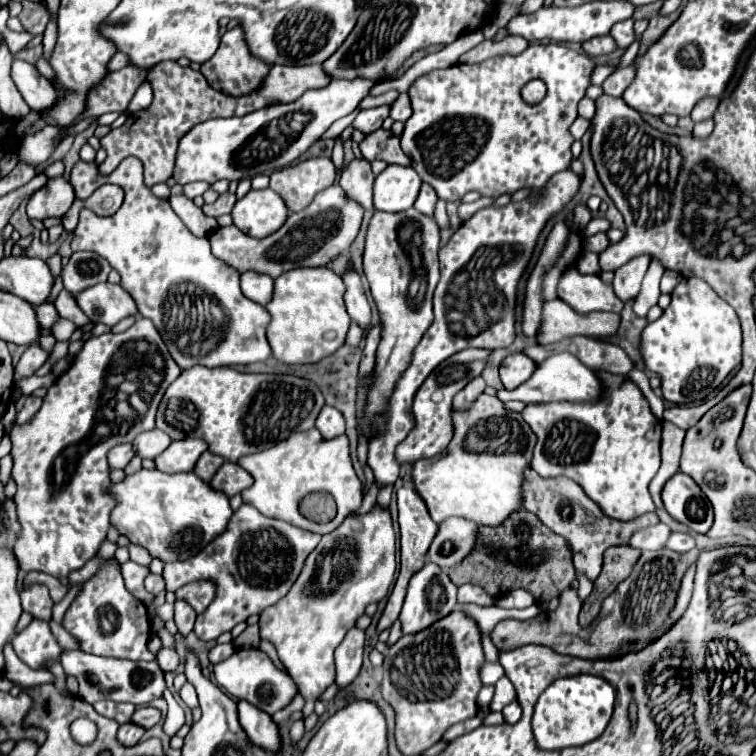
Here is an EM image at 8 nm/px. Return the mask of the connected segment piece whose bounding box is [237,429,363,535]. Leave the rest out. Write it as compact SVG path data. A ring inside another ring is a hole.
M317 429L295 433L283 443L277 443L275 447L263 453L245 455L243 459L237 461L237 465L241 465L253 477L253 485L241 493L243 503L253 505L265 517L287 521L305 531L313 531L319 535L335 531L345 521L347 515L355 513L361 507L361 501L363 501L361 497L363 487L353 471L351 457L349 457L349 439L345 435L323 439ZM313 491L327 491L335 497L335 503L337 503L335 523L331 521L327 525L311 523L297 511L299 501Z

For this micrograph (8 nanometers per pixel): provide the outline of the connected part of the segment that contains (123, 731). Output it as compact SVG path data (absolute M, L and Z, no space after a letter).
M125 723L117 731L117 739L121 741L121 745L135 745L141 741L143 733L145 733L143 727L133 727L133 723Z

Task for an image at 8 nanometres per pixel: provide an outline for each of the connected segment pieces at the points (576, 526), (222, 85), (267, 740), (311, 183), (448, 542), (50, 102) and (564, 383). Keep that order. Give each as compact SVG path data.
M533 469L523 471L523 483L521 483L521 505L523 509L535 513L551 531L557 535L565 537L571 545L573 551L573 561L575 569L583 571L591 581L599 577L601 571L601 561L603 561L603 551L611 545L627 545L627 539L643 527L655 525L659 519L655 513L641 515L635 521L617 521L609 519L599 511L599 507L583 493L583 489L567 479L567 477L553 477L545 479L537 475Z
M233 27L233 29L229 29L223 35L217 53L209 61L205 61L201 65L201 73L205 75L207 83L213 89L223 91L223 93L227 93L231 97L241 97L241 95L249 95L249 93L257 91L263 85L263 79L267 77L267 73L269 73L271 67L273 67L271 63L265 63L265 61L261 61L261 59L257 59L257 57L251 55L251 51L249 51L249 47L245 43L243 29Z
M237 701L237 715L239 715L239 725L245 729L251 743L271 753L279 751L279 743L281 743L279 729L267 713L259 711L255 705L247 701Z
M311 157L271 173L271 189L281 195L289 211L301 211L313 197L335 183L335 167L327 157Z
M445 519L427 551L427 559L441 569L451 569L463 561L475 545L477 525L465 519Z
M13 59L11 65L11 77L27 101L27 105L33 111L47 111L55 105L57 101L57 91L51 85L49 79L41 77L41 73L35 69L35 65L25 63L21 59Z
M555 353L547 357L545 361L537 363L535 373L521 383L517 389L509 391L502 389L497 391L497 397L507 403L507 401L521 401L525 405L529 403L551 403L551 401L591 401L601 395L601 383L595 377L595 373L585 367L575 355L571 353Z

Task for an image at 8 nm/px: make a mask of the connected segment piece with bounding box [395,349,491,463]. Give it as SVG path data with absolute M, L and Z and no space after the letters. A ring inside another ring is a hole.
M463 349L451 355L449 359L445 359L439 367L435 367L435 371L431 371L431 375L423 381L423 385L417 389L417 395L413 399L415 427L397 447L395 455L399 463L415 463L417 459L439 455L439 451L447 447L447 441L451 441L451 401L473 377L481 375L489 355L491 351L487 349Z

